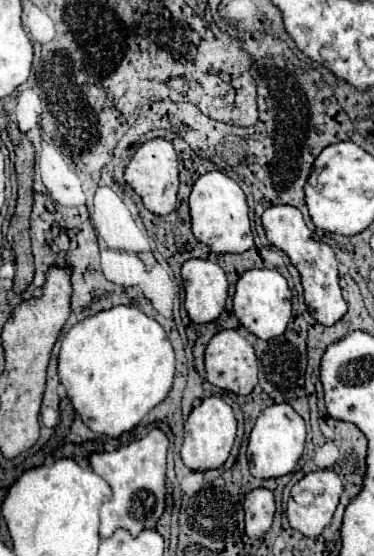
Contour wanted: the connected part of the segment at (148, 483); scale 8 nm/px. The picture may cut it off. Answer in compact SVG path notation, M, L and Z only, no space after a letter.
M153 428L145 438L131 442L129 446L123 446L115 452L91 454L91 468L113 490L107 508L101 508L101 538L111 536L117 528L125 528L133 536L137 536L143 530L155 528L165 508L167 444L167 436L159 428Z

